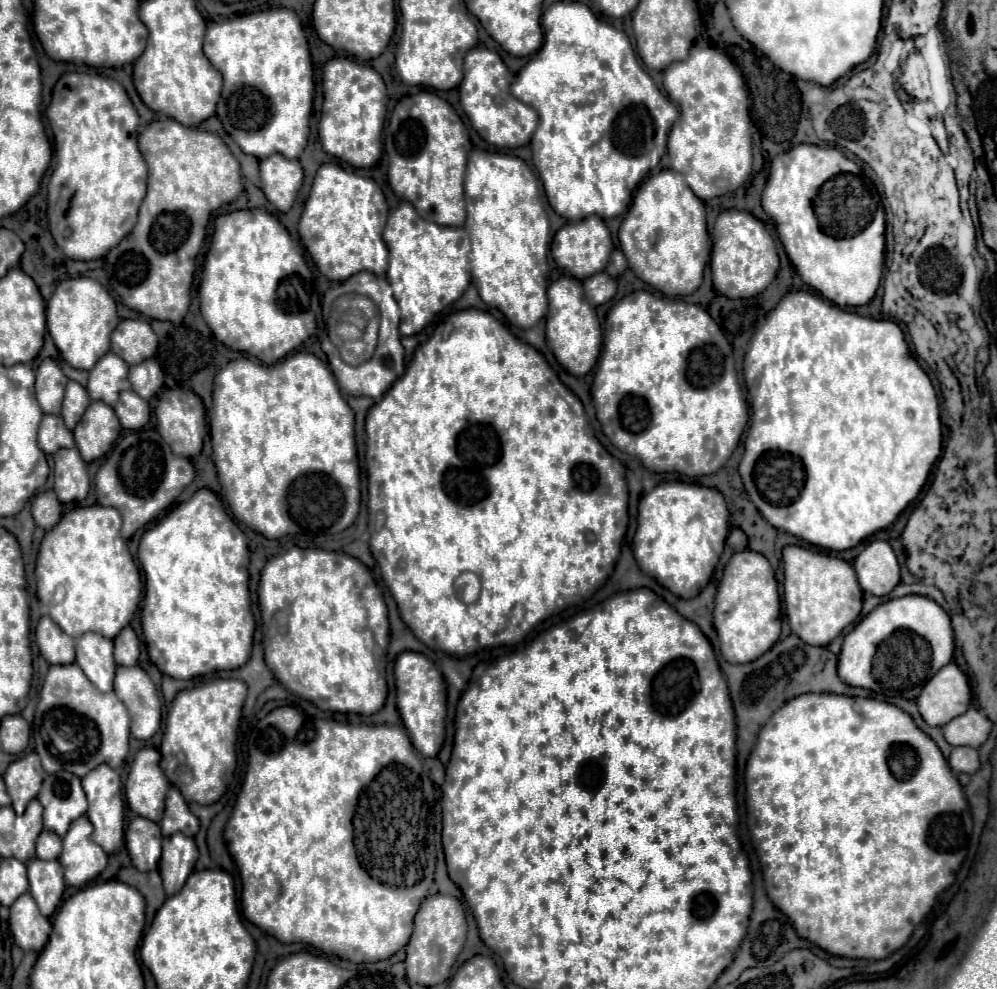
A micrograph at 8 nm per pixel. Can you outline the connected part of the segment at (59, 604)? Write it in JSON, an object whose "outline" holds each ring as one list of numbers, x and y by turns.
{"outline":[[100,504,74,508,64,514,64,518,46,532,38,558,36,558,36,594,40,604,48,610,48,616,72,638,82,636,84,632,96,632,106,638,114,638,130,620,140,602,142,578,140,570,134,564,128,546,120,536,122,518,116,508,106,508]]}

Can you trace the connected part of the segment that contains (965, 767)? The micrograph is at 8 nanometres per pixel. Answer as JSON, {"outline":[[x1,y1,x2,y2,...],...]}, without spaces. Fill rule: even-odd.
{"outline":[[954,748,948,764,954,772,966,772,972,774,980,768,980,760,978,760,978,750,976,748]]}

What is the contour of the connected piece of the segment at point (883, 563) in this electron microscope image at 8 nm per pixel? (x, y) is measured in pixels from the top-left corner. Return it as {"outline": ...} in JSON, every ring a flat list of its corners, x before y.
{"outline":[[872,540,854,560,854,568,862,590,874,596,886,596,900,582,900,564,884,540]]}

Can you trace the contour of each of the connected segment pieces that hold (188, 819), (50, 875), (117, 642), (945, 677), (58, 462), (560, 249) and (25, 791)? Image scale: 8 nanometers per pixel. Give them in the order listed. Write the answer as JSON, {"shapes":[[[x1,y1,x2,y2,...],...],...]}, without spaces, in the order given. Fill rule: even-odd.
{"shapes":[[[174,786,166,794,166,810,160,820,160,828,162,828,162,836,170,836,176,832,194,836,200,828,198,818,188,810,186,800,182,798,180,790,176,790]],[[32,858,28,862,28,880,30,880,30,894,36,900,40,912,44,916,52,916,64,894,64,868,60,866,58,860,48,862,48,860,40,860,40,858]],[[126,626,116,638,114,638,114,658,118,664,134,666,138,662,140,650,138,650,138,636,130,626]],[[950,662,948,666,940,668,924,686,916,704,928,726,948,724,952,718,968,710,970,686,966,674]],[[60,448,54,454,54,492,60,502,78,502,88,496,90,478,86,462,76,448]],[[588,216,580,222,572,222,572,224,562,226,552,238,550,252,562,270,566,270,570,276,574,276,578,280,584,280,584,278,592,276,596,272,602,272,606,268,608,256,612,252,610,232,600,216]],[[34,752,8,764,4,772,4,782,16,814,22,814,26,804,32,798,36,798,42,780,44,780,44,770,40,766,40,758]]]}

